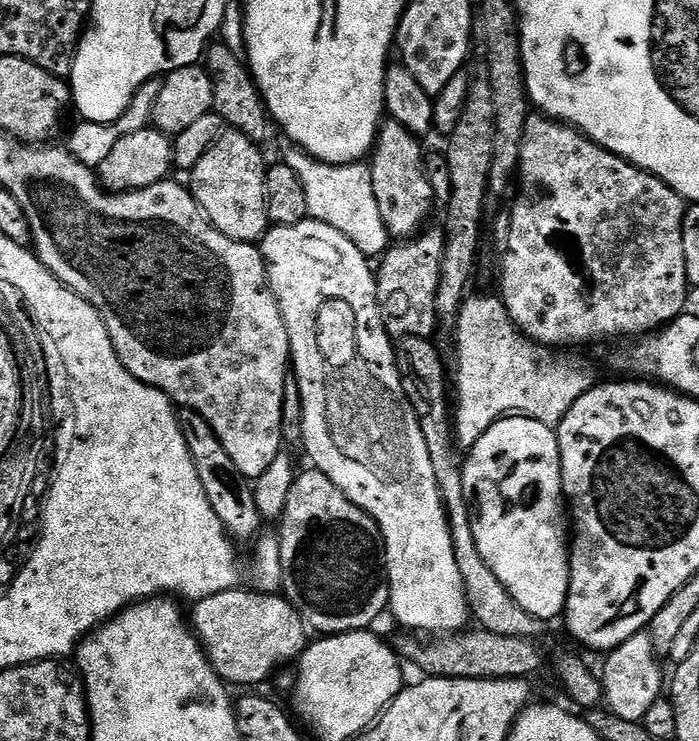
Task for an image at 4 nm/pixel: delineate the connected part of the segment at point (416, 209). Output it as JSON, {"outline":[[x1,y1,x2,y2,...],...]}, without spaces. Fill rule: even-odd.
{"outline":[[388,118,381,123,370,153,374,198,378,198,378,211,382,213,382,222,386,222,388,235,396,242,417,235,429,223,428,215,432,212,434,186,428,180,426,151,420,144,423,143,406,126]]}

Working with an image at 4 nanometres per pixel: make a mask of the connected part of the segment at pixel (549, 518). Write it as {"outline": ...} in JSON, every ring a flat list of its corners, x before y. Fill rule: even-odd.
{"outline":[[515,414,505,416,504,419,496,420,492,423,490,430,486,430,486,434,482,434,482,438,478,438,476,445,467,449,466,456,468,456,468,461,465,459,462,464,462,471,464,473,462,486,464,487,464,497,468,503,468,513,470,514,470,522,472,523,474,542,478,542,478,554,482,554,486,566,490,566,490,570,494,570,498,582,502,582,504,589,516,599,518,606,522,606,522,610,526,610,541,622,552,620,555,616,557,619,563,613,568,601,568,587,570,586,570,570,568,569,570,532,566,527,565,521,564,524,560,521,560,504,562,508,560,447,556,441,555,431,547,424,531,420,529,416,518,416]]}

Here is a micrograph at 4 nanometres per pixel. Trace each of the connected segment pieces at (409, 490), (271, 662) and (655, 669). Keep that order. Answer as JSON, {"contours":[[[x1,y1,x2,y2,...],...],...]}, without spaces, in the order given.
{"contours":[[[311,218,298,222,294,226,282,226,281,224,269,227,264,233,263,240,258,244,260,252,264,255,264,264,268,267,268,284,272,287,274,298,280,307,280,313,284,319,284,325,288,331,290,338,290,346,292,347,292,355,290,357,291,367,294,369,295,376,298,378,298,386,302,394,302,410,304,411,304,438,302,448,308,451,308,456,312,459,311,467,317,472,326,474,326,478,330,478,330,482,334,482,334,486,338,486,338,490,342,490,342,494,346,494,346,498,350,498,350,502,354,502,354,506,358,506,370,518,374,518,374,522,380,528,380,539,384,546,384,563,388,574,388,608,390,616,397,620,404,628,409,628,409,633,420,634,416,632,432,632,428,634,456,634,461,630,467,629,470,624,470,613,468,611,468,599,464,593,462,586,462,574,458,574,458,562,454,562,454,542,452,541,452,528,448,525,448,512,444,508,444,499,440,497,438,490,438,478,434,474,434,462,430,462,430,450,426,450,426,438,422,438,422,426,418,426,418,418,414,414,414,410,410,406,410,402,406,398,406,390,402,390,402,382,398,374,398,366,396,365,396,349,394,347,393,337,388,335,388,331,384,328,384,323,380,317,380,307,378,306,378,298,376,297,376,272,370,265,369,257,362,254,362,250,358,250,358,246,354,246,354,242,350,242,350,238,346,238,346,234,338,234,338,230,334,230,334,226,326,226,326,222,318,222]],[[237,586,191,605,190,624,196,639,208,655,213,670,228,686,260,684,270,679,283,664,291,660,293,663,310,640,305,617,283,595,263,590,243,592,242,589]],[[647,631,636,632,626,642,619,644,603,657,604,685,603,703,607,711,614,713,618,718,626,718,626,722,643,721,646,710,654,706,656,700,661,699,666,688,666,676,660,669,661,657,654,654,654,642,648,637]]]}

